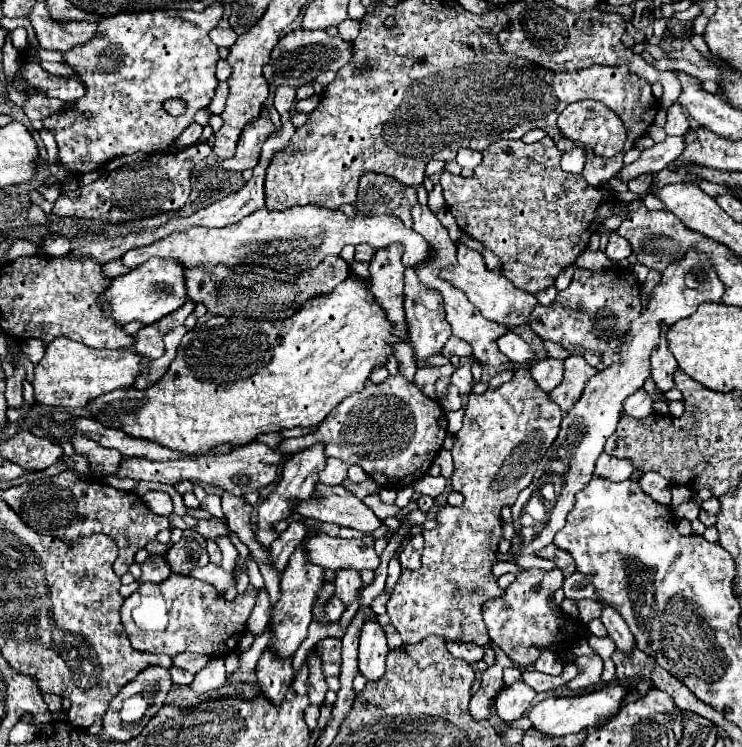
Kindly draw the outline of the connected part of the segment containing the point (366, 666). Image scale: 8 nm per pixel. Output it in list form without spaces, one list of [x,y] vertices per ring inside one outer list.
[[[366,621],[362,627],[358,651],[358,671],[366,677],[366,681],[380,681],[384,677],[388,651],[386,635],[378,621]]]

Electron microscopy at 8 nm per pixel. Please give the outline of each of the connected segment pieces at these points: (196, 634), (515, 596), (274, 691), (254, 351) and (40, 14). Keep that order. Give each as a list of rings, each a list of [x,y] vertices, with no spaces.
[[[172,573],[162,585],[140,585],[140,589],[122,603],[120,617],[132,647],[138,651],[166,653],[170,657],[184,651],[226,657],[246,633],[246,621],[252,613],[256,595],[258,591],[248,585],[248,591],[230,603],[218,595],[212,583]]]
[[[558,567],[544,571],[544,569],[528,569],[516,575],[514,583],[506,589],[504,597],[498,597],[494,601],[486,601],[482,607],[484,623],[488,627],[490,641],[500,647],[512,661],[514,667],[528,667],[534,665],[540,657],[542,649],[550,649],[556,653],[554,645],[562,645],[562,649],[568,649],[570,643],[584,639],[586,627],[580,619],[570,619],[568,615],[560,615],[550,607],[554,593],[562,587],[564,575]]]
[[[270,653],[262,655],[262,661],[258,661],[258,685],[262,695],[272,703],[280,705],[294,675],[292,675],[292,659],[278,661],[278,657],[270,657]]]
[[[348,277],[348,279],[344,279],[334,291],[330,291],[330,293],[326,293],[326,295],[320,295],[320,297],[314,297],[312,301],[308,301],[308,303],[304,303],[292,317],[286,317],[286,319],[274,319],[274,321],[254,321],[254,319],[242,319],[242,317],[222,317],[222,315],[214,315],[212,319],[202,319],[202,321],[198,321],[196,323],[196,327],[192,329],[192,331],[188,331],[186,335],[184,335],[184,339],[180,341],[180,345],[178,345],[178,355],[176,355],[176,359],[172,361],[172,365],[170,365],[170,369],[166,371],[166,375],[158,381],[158,383],[154,383],[154,385],[150,385],[150,387],[146,387],[146,389],[142,389],[142,391],[138,391],[138,389],[120,389],[120,391],[110,391],[110,393],[106,393],[106,395],[102,395],[102,397],[96,397],[94,401],[90,401],[88,405],[86,405],[86,409],[88,409],[88,413],[90,413],[90,417],[94,419],[94,421],[98,421],[98,423],[102,423],[104,427],[108,427],[108,429],[120,429],[120,431],[124,431],[126,435],[132,435],[132,437],[136,437],[136,439],[148,439],[148,441],[154,441],[154,443],[158,443],[158,445],[162,445],[162,447],[168,447],[168,449],[172,449],[172,451],[180,451],[180,453],[190,453],[190,455],[194,455],[194,453],[208,453],[210,449],[216,449],[218,445],[234,445],[234,447],[242,447],[242,445],[248,445],[248,443],[252,443],[258,435],[262,435],[262,433],[278,433],[278,431],[282,431],[282,429],[292,429],[292,427],[312,427],[312,425],[318,425],[320,421],[324,421],[326,419],[326,415],[336,407],[336,405],[340,405],[340,401],[344,401],[348,395],[352,395],[352,393],[356,393],[356,391],[362,391],[364,389],[364,383],[366,383],[366,379],[368,379],[368,375],[372,373],[372,369],[376,367],[376,365],[384,365],[386,363],[386,359],[388,359],[388,355],[392,355],[392,345],[394,343],[400,343],[400,339],[398,337],[394,337],[392,335],[392,325],[390,325],[390,321],[386,319],[386,313],[382,311],[382,307],[374,301],[374,303],[368,303],[368,301],[364,301],[368,295],[370,295],[370,291],[368,291],[368,287],[366,287],[368,283],[366,281],[358,281],[358,279],[352,279],[352,277]]]
[[[46,3],[34,5],[34,9],[30,13],[30,23],[36,31],[40,47],[50,49],[50,51],[68,51],[72,47],[78,47],[78,45],[90,41],[96,31],[96,23],[88,23],[88,21],[82,21],[82,23],[54,21],[50,17]]]

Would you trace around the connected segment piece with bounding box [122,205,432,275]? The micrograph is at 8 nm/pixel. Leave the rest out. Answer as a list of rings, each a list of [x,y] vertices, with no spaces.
[[[306,205],[284,211],[278,209],[272,211],[264,207],[244,217],[242,221],[222,229],[190,227],[186,231],[174,231],[168,237],[148,247],[130,249],[122,257],[122,263],[128,267],[136,267],[152,257],[172,257],[182,261],[186,267],[204,267],[206,271],[212,271],[216,265],[234,267],[244,263],[244,265],[268,267],[278,273],[298,275],[306,269],[318,267],[328,255],[340,255],[340,251],[346,245],[360,245],[360,243],[368,243],[374,249],[384,249],[392,243],[404,245],[402,259],[406,267],[418,267],[420,263],[426,263],[432,257],[430,243],[412,229],[408,229],[394,215],[378,215],[378,217],[356,215],[354,219],[350,219],[340,209],[332,211],[318,205]]]

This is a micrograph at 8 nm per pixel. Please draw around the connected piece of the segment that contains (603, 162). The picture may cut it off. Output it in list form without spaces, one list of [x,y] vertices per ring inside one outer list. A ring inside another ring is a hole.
[[[589,149],[586,156],[586,167],[584,167],[582,175],[590,185],[598,187],[598,185],[606,185],[620,169],[622,169],[622,155],[604,159],[604,157],[594,155]]]

